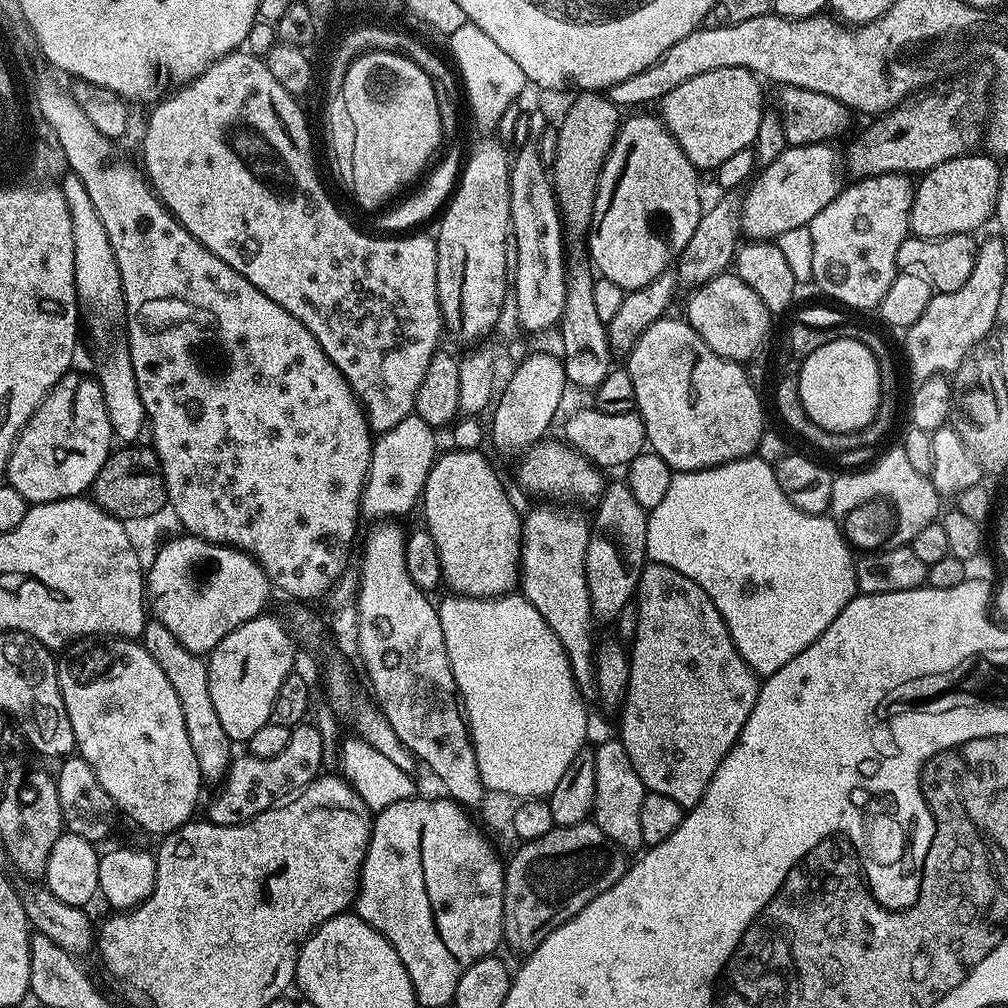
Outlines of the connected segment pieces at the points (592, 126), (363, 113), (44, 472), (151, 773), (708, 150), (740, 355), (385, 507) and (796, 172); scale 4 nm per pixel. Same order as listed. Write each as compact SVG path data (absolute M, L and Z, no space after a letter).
M580 94L577 97L569 106L564 121L558 124L556 160L550 165L550 175L563 217L567 223L569 220L574 227L584 230L592 221L596 183L622 123L622 112L607 95Z
M366 52L356 57L348 65L345 74L344 98L346 107L349 110L350 122L356 128L356 191L350 194L353 201L357 201L364 208L380 208L387 200L395 201L400 191L407 184L415 185L421 179L422 173L429 167L432 155L436 152L436 147L440 144L440 127L442 121L440 119L440 107L436 101L436 91L432 85L432 80L423 72L414 62L410 62L404 56L400 56L396 52Z
M76 370L69 371L67 376L63 376L62 379L54 385L52 389L48 391L48 396L38 406L38 410L28 419L28 425L20 431L20 437L16 440L15 446L12 448L12 453L8 459L8 471L6 473L7 483L12 485L14 490L18 490L18 494L22 494L22 498L26 498L32 504L45 504L51 500L62 500L70 496L83 497L84 492L93 487L98 478L98 474L102 470L102 466L108 461L108 457L114 448L114 437L112 434L112 427L110 426L110 418L106 414L106 406L104 405L104 399L102 398L102 390L99 383L95 379L92 380L88 376L79 376Z
M108 638L105 644L96 644L93 648L84 648L73 656L60 656L56 662L58 674L58 686L62 690L62 698L66 702L66 714L70 714L70 726L74 726L74 738L76 739L75 751L94 770L98 782L102 782L102 790L114 798L117 809L124 812L136 824L141 824L148 832L153 832L156 838L163 838L169 832L178 830L183 824L193 819L192 811L200 800L200 784L202 777L198 758L194 754L194 746L190 746L190 734L186 734L186 722L182 718L182 706L178 706L178 694L174 694L174 686L170 686L166 674L162 674L162 666L154 662L154 658L145 650L143 643L132 638Z
M745 68L706 70L706 74L697 74L690 82L682 82L682 86L670 90L670 94L659 101L659 115L697 170L718 169L726 158L738 154L738 150L752 147L760 119L766 114L759 83L761 81Z
M726 271L720 276L710 278L704 284L695 285L691 292L692 297L688 300L686 319L689 326L700 335L702 342L706 342L706 346L710 346L710 350L714 350L714 354L727 360L748 362L753 355L764 348L762 346L764 339L768 336L770 314L766 310L766 306L762 306L762 298L758 298L758 294L754 294L754 290L750 290L750 286L746 286L746 282L742 282L742 278L738 278L731 271Z
M415 414L407 416L398 426L383 433L373 445L371 466L360 501L361 515L376 520L398 518L408 513L423 495L425 480L438 454L436 432Z
M828 142L789 146L774 158L774 162L770 162L770 166L759 169L756 182L742 198L744 206L740 226L745 237L775 241L788 230L807 228L818 210L830 206L842 188L836 177L836 152L831 146Z

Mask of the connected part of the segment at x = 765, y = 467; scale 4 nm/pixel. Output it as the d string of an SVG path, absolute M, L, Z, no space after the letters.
M753 454L716 468L676 472L662 502L648 512L648 560L672 567L706 590L726 622L738 654L760 678L782 670L790 658L802 654L858 592L853 549L810 548L810 542L796 542L796 522L792 522L796 514L790 514L788 508L788 522L784 522L784 506L788 504L782 500L775 467Z

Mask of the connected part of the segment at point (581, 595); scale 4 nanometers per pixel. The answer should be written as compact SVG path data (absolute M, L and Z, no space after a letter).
M544 504L525 515L520 529L520 578L519 587L522 595L528 599L542 614L546 626L554 630L558 642L562 642L562 650L567 654L572 667L572 677L577 685L584 686L590 680L590 648L588 652L588 616L592 612L592 602L588 598L588 574L586 572L586 550L590 524L583 520L572 508L551 508Z

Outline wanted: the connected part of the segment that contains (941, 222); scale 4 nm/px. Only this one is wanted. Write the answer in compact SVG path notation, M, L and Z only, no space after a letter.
M965 154L958 158L950 158L919 177L920 184L918 180L912 193L911 235L933 240L939 236L949 236L950 234L962 234L963 232L972 234L977 231L975 228L980 228L987 220L993 219L996 199L1000 193L1001 165L995 164L991 160L991 158L993 159L991 155L988 155L989 157L972 155Z

